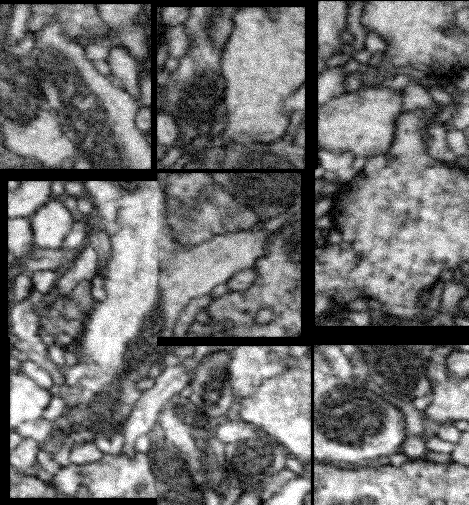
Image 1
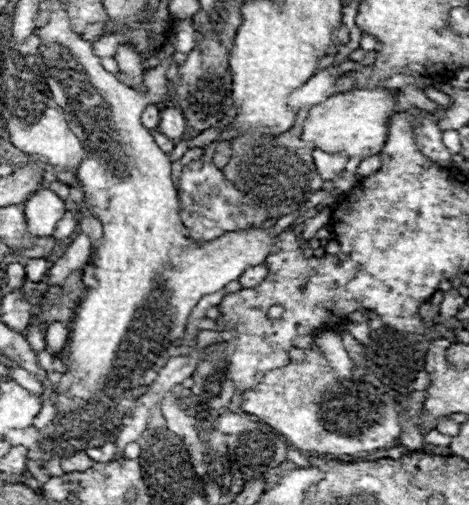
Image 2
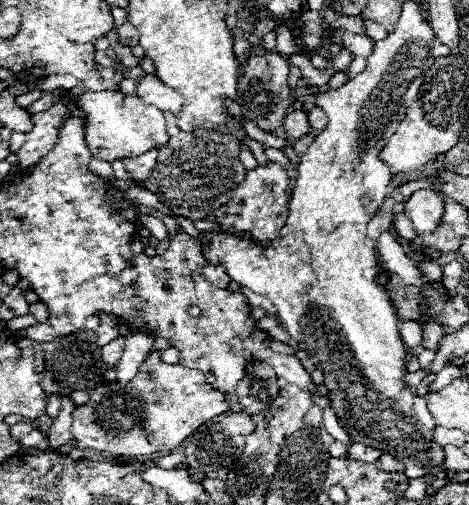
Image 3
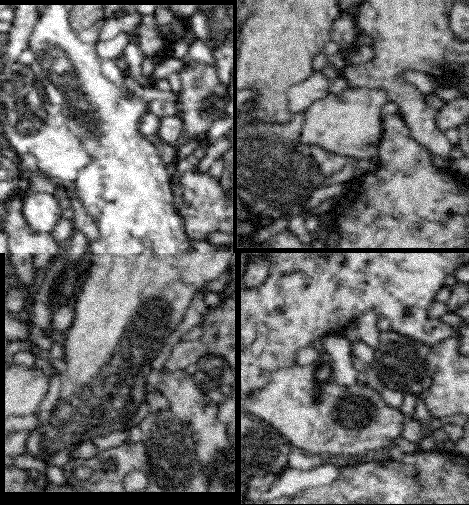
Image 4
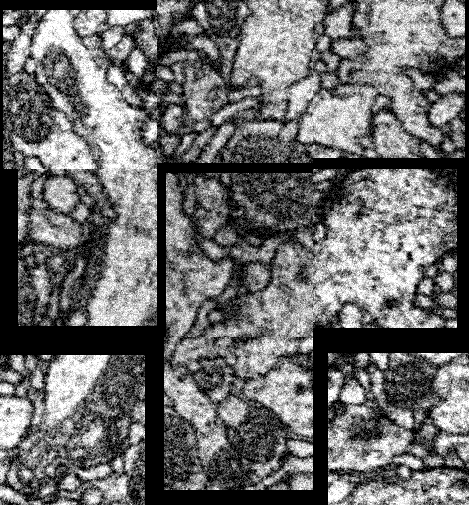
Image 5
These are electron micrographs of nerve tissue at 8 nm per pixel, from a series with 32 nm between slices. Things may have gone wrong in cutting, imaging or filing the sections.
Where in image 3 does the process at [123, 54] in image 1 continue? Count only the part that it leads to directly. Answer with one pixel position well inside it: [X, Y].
[340, 63]

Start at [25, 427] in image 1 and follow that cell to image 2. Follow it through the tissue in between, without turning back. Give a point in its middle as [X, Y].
[27, 437]

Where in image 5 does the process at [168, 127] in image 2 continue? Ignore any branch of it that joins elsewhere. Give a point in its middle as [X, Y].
[172, 119]

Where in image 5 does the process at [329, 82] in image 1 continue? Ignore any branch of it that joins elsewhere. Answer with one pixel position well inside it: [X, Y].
[303, 92]

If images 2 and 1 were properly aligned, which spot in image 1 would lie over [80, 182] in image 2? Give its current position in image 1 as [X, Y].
[88, 194]

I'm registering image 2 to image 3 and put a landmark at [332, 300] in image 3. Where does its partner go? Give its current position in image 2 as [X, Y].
[136, 300]

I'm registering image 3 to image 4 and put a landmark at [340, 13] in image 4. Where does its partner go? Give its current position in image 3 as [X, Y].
[130, 18]

